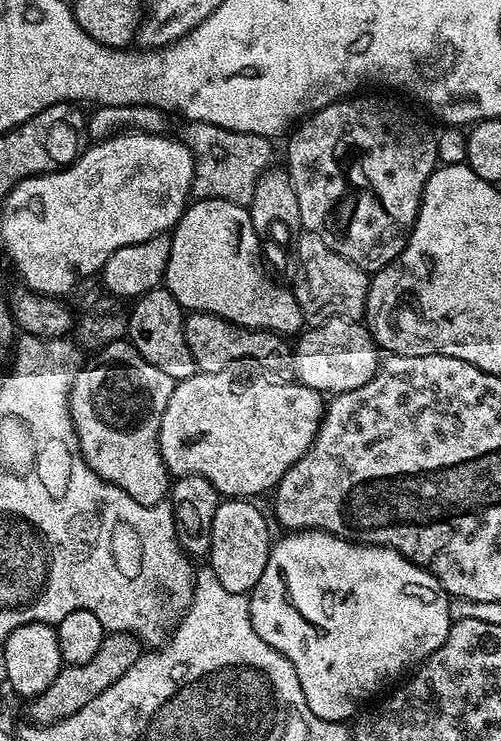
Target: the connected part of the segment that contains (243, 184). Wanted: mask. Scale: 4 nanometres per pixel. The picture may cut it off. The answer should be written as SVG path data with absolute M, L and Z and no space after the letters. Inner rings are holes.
M192 122L182 139L196 159L196 176L192 179L192 196L201 200L225 200L251 205L260 175L273 167L273 141L266 136L226 130L206 122Z

